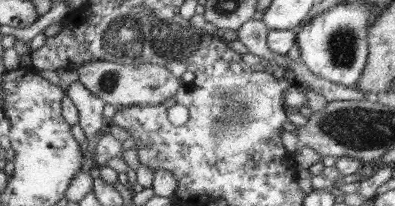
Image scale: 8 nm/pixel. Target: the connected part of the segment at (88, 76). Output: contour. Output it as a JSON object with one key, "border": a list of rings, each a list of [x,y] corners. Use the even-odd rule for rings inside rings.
{"border":[[[91,61],[77,68],[79,82],[94,95],[117,108],[161,107],[180,88],[180,79],[162,65],[137,63],[128,65],[116,61]]]}

